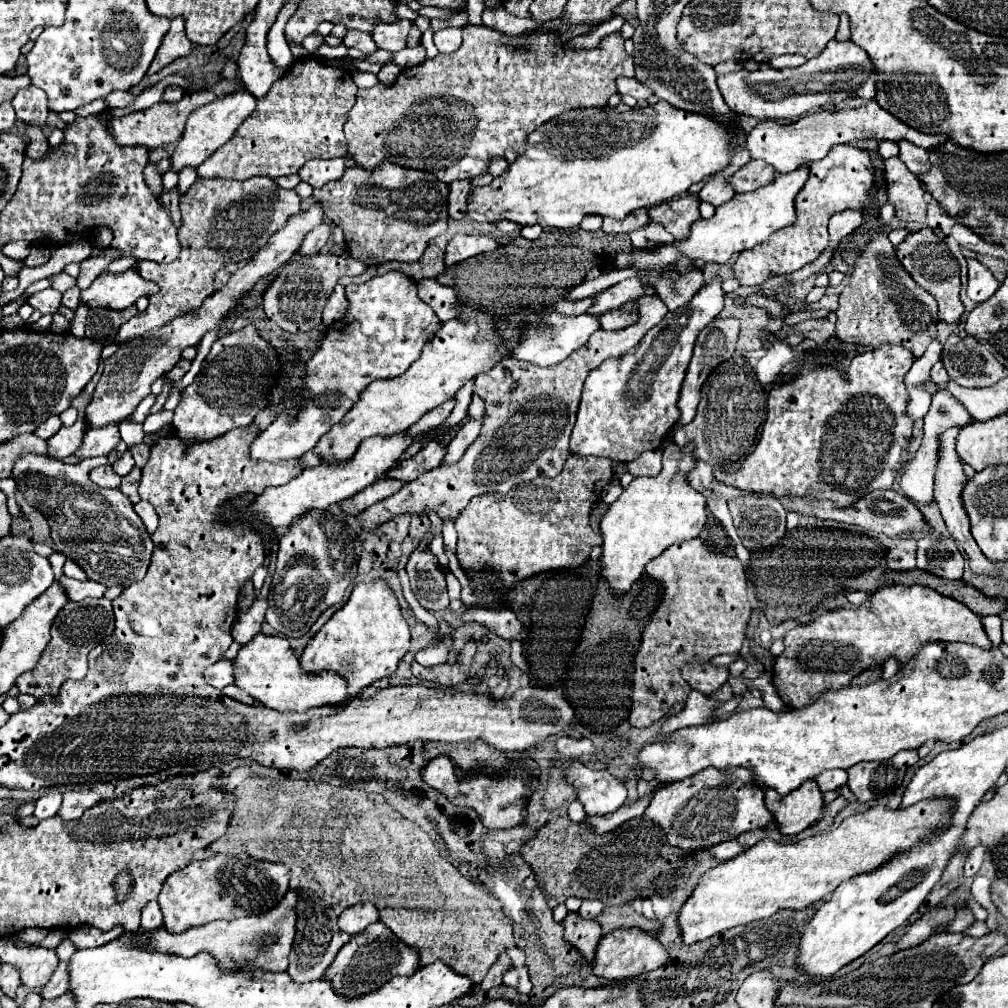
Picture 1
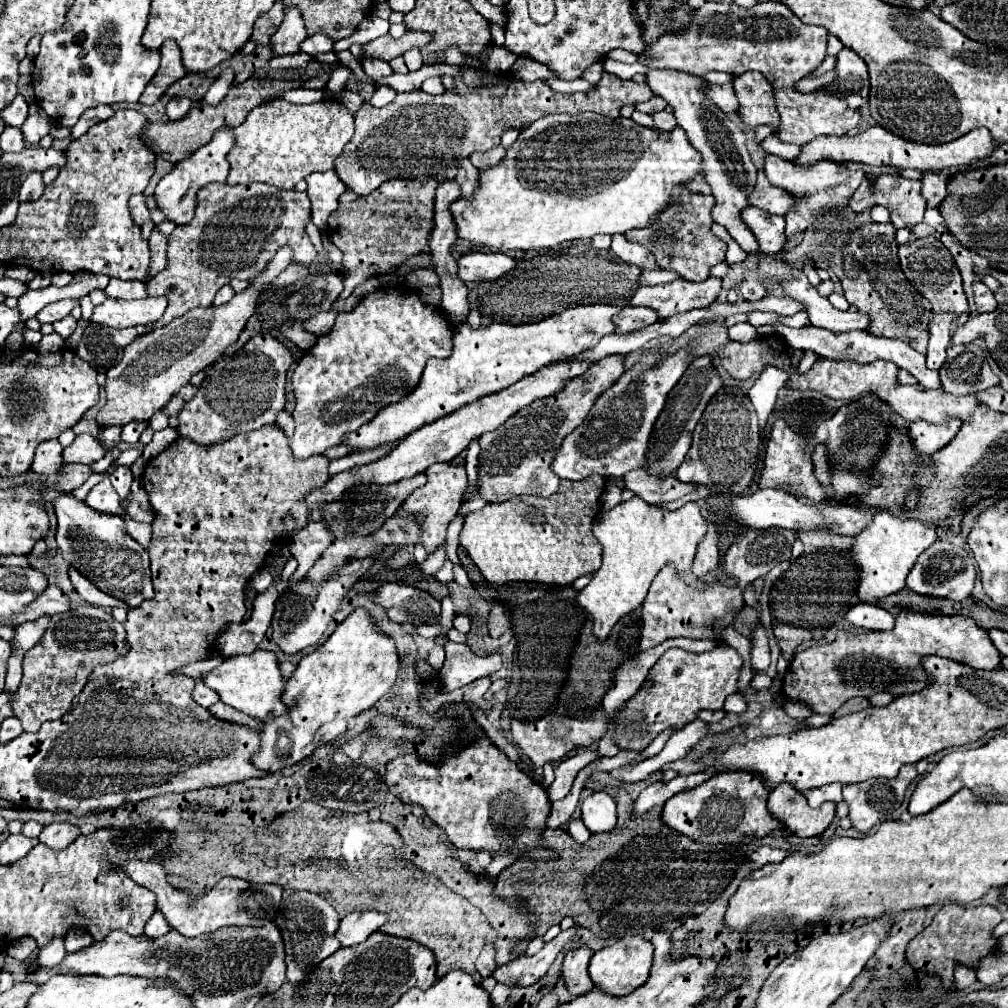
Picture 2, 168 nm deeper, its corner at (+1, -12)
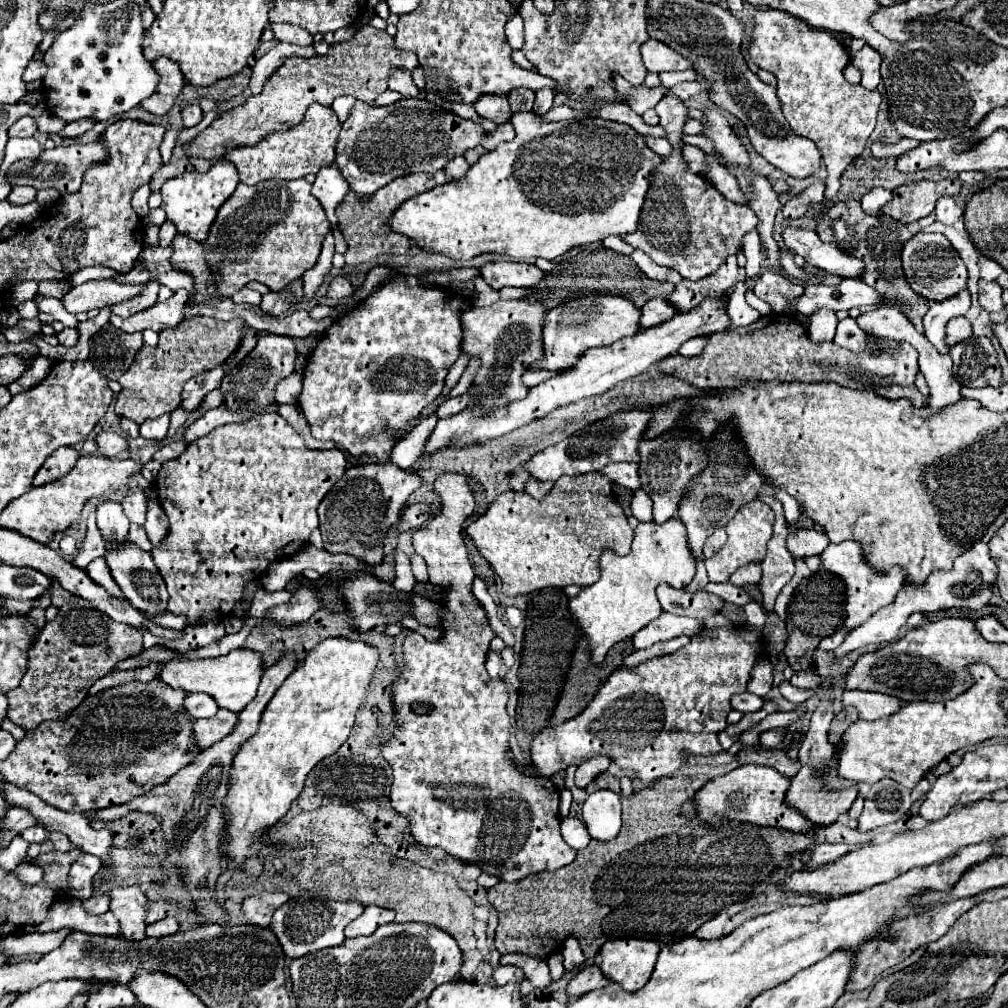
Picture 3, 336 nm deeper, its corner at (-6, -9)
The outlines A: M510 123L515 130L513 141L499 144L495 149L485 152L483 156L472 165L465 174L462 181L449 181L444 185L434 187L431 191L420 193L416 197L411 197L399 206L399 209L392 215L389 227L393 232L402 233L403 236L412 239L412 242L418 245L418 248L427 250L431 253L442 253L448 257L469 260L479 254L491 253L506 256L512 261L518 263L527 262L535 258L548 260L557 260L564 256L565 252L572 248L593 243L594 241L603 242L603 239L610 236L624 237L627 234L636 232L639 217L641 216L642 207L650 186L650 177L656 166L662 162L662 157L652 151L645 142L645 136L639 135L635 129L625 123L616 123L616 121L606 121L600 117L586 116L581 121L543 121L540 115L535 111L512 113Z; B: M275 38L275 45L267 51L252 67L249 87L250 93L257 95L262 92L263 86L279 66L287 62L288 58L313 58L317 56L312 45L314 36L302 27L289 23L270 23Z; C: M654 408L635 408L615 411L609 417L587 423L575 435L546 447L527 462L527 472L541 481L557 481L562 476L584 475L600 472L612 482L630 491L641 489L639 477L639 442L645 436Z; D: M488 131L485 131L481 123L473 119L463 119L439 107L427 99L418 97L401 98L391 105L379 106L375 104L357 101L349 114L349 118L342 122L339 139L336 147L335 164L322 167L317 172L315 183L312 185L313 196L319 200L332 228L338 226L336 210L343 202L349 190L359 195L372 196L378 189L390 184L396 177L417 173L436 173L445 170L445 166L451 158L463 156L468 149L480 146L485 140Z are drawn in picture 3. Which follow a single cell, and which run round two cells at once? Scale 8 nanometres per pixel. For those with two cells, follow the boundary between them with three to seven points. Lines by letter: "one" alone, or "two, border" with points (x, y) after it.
A: one
B: two, border (275, 40), (292, 41), (302, 45), (311, 44)
C: two, border (638, 463), (633, 461), (613, 462), (606, 464), (600, 471)
D: two, border (335, 163), (342, 176), (350, 189)

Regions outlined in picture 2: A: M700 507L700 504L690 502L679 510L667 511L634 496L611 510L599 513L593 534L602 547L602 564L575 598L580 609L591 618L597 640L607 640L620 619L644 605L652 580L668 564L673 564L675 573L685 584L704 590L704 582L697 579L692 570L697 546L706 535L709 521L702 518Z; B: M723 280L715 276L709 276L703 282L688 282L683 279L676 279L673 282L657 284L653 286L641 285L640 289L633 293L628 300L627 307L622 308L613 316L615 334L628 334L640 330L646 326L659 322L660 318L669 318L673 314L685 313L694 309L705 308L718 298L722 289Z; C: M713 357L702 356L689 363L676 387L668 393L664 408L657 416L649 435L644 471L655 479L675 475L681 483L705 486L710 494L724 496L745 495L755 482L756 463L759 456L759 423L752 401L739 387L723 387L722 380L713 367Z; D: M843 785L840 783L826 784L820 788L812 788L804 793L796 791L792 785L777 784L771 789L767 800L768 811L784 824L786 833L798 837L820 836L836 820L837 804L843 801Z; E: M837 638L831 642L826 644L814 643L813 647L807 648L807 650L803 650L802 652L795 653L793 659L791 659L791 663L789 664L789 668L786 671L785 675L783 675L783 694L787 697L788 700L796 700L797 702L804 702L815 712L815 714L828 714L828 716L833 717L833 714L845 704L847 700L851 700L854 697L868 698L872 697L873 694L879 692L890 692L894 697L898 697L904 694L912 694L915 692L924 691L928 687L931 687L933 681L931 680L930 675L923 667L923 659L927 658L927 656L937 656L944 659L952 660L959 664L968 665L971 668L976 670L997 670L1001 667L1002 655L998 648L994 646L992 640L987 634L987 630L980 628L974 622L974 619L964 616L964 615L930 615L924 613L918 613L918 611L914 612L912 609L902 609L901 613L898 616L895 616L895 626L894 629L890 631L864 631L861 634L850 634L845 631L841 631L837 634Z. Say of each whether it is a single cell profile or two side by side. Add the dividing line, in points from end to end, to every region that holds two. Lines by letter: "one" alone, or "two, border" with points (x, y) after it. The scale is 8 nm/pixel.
A: one
B: two, border (627, 307), (630, 305), (651, 307), (660, 317)
C: two, border (722, 386), (707, 402), (695, 424), (689, 448), (675, 474)
D: two, border (803, 793), (806, 801), (812, 807), (817, 807), (827, 801), (832, 801), (836, 805)
E: one

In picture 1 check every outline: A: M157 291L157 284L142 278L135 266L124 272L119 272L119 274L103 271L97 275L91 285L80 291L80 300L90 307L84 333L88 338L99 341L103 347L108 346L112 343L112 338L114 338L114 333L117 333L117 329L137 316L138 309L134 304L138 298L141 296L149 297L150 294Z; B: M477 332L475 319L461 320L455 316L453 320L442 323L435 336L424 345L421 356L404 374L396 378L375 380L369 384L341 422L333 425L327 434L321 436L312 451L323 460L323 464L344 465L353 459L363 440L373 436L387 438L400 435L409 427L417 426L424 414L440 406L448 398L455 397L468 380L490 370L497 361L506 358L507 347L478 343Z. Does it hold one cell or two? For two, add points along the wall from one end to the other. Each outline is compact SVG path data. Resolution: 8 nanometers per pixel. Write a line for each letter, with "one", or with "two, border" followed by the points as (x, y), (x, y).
A: two, border (133, 305), (131, 304), (122, 309), (90, 307)
B: one

